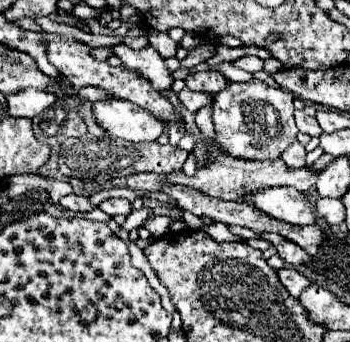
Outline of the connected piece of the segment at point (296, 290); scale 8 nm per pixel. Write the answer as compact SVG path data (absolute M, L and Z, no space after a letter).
M279 269L277 271L277 277L279 281L287 287L287 291L293 295L293 297L299 297L303 289L309 287L309 279L305 279L299 271L295 269Z

